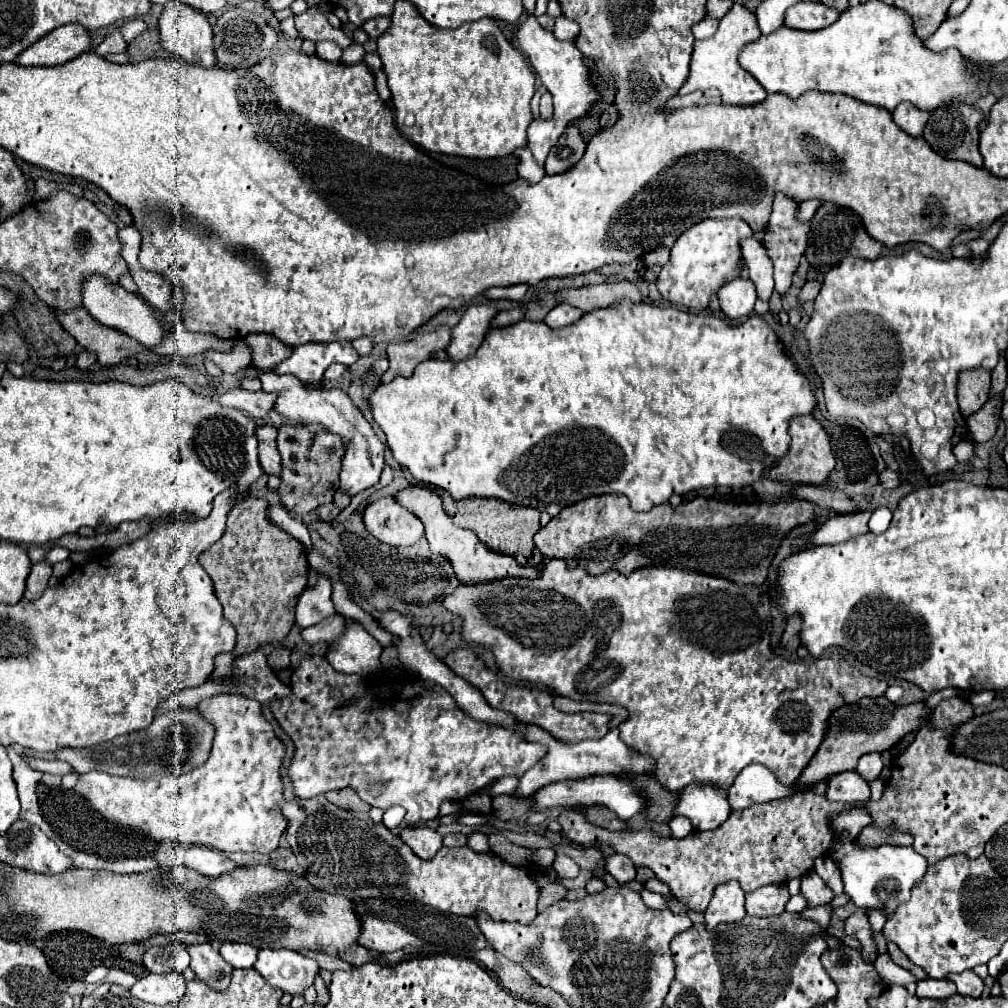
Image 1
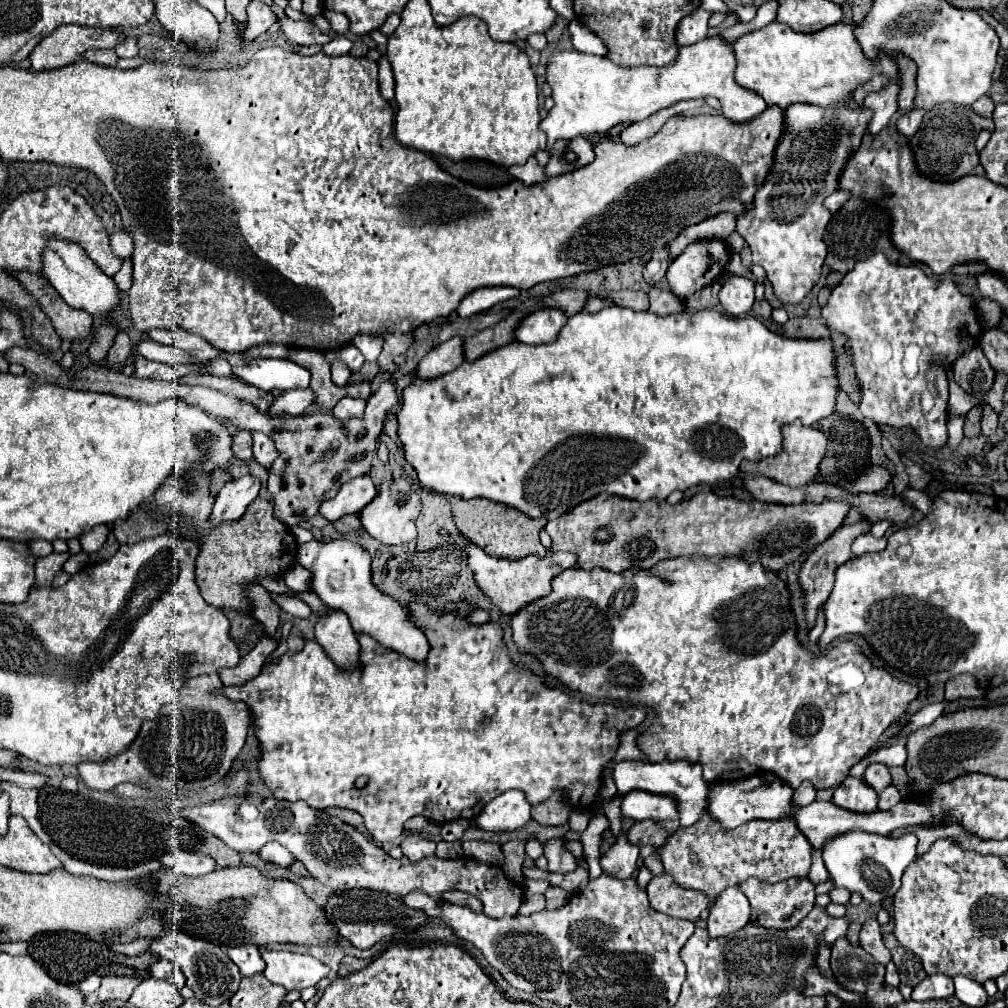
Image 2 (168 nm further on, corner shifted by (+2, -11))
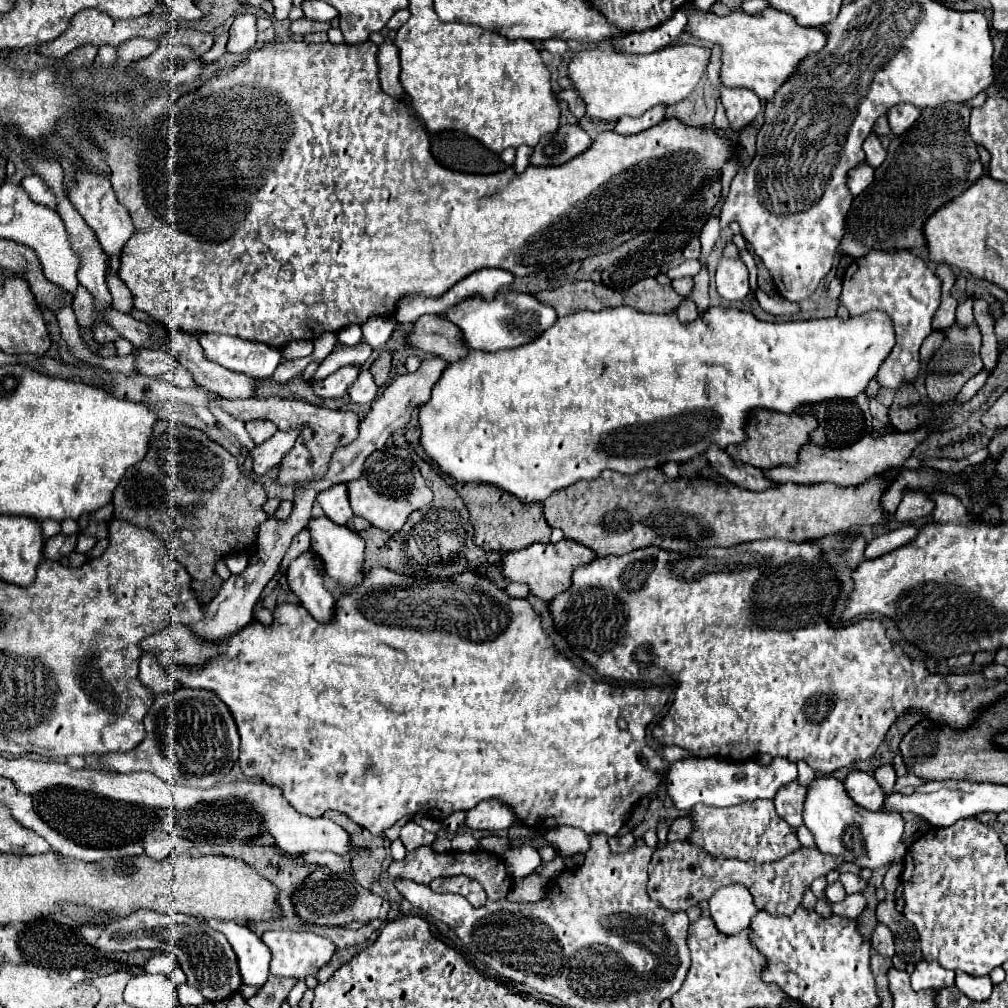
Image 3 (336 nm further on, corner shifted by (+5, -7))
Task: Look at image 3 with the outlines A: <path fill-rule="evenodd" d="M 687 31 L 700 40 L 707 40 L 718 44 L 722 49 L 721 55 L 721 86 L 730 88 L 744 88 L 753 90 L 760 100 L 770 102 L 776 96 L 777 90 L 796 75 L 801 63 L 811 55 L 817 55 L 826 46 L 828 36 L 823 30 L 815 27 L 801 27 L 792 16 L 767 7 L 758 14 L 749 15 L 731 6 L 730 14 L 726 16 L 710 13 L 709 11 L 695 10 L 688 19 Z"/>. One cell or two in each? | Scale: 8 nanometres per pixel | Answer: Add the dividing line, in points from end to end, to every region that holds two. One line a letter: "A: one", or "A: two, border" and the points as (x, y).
A: one

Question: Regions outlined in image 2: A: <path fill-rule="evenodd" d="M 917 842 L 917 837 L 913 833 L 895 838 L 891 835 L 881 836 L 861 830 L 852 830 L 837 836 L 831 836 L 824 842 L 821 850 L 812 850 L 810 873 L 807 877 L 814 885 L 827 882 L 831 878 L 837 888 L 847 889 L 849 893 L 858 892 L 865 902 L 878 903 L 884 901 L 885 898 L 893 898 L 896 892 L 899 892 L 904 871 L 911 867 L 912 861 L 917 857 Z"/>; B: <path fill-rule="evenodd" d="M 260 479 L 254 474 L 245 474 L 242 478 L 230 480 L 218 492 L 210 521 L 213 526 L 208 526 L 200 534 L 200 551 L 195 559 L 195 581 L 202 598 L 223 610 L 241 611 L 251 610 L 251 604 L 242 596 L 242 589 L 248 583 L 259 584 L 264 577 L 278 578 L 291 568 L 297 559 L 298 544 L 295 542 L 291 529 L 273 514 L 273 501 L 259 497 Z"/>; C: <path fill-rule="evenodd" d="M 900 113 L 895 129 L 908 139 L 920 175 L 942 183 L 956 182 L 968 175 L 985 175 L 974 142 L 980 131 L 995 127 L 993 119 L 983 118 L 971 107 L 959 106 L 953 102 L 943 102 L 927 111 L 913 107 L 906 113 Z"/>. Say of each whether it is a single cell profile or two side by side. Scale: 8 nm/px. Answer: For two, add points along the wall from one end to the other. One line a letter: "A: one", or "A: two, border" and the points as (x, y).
A: two, border (821, 850), (823, 863), (831, 877)
B: two, border (258, 497), (246, 507), (239, 518), (224, 520), (213, 525)
C: two, border (925, 111), (919, 127), (909, 139)

